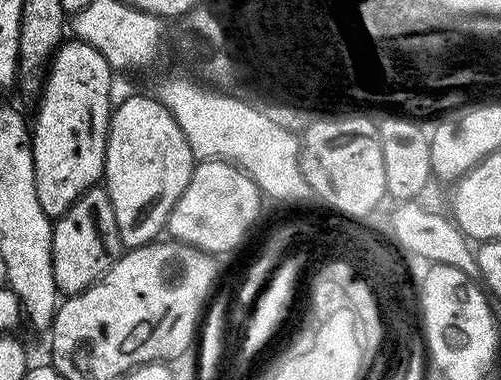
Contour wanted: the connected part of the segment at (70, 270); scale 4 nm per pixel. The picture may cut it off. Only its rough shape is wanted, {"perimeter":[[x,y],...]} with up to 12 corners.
{"perimeter":[[106,187],[52,223],[52,272],[64,297],[109,271],[118,241]]}

